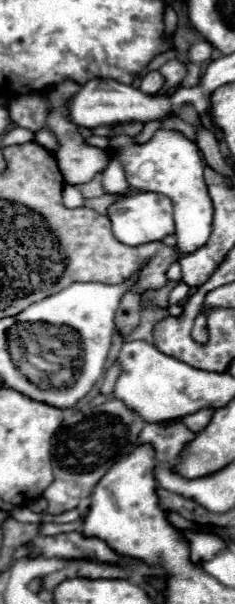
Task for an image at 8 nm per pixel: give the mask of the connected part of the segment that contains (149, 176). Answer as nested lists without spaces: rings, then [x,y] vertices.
[[[157,129],[147,143],[137,143],[135,137],[125,133],[111,133],[109,139],[109,153],[113,151],[113,155],[117,155],[129,187],[137,191],[157,191],[171,199],[179,251],[193,253],[203,247],[211,235],[213,203],[203,179],[203,157],[195,141],[173,129]]]

